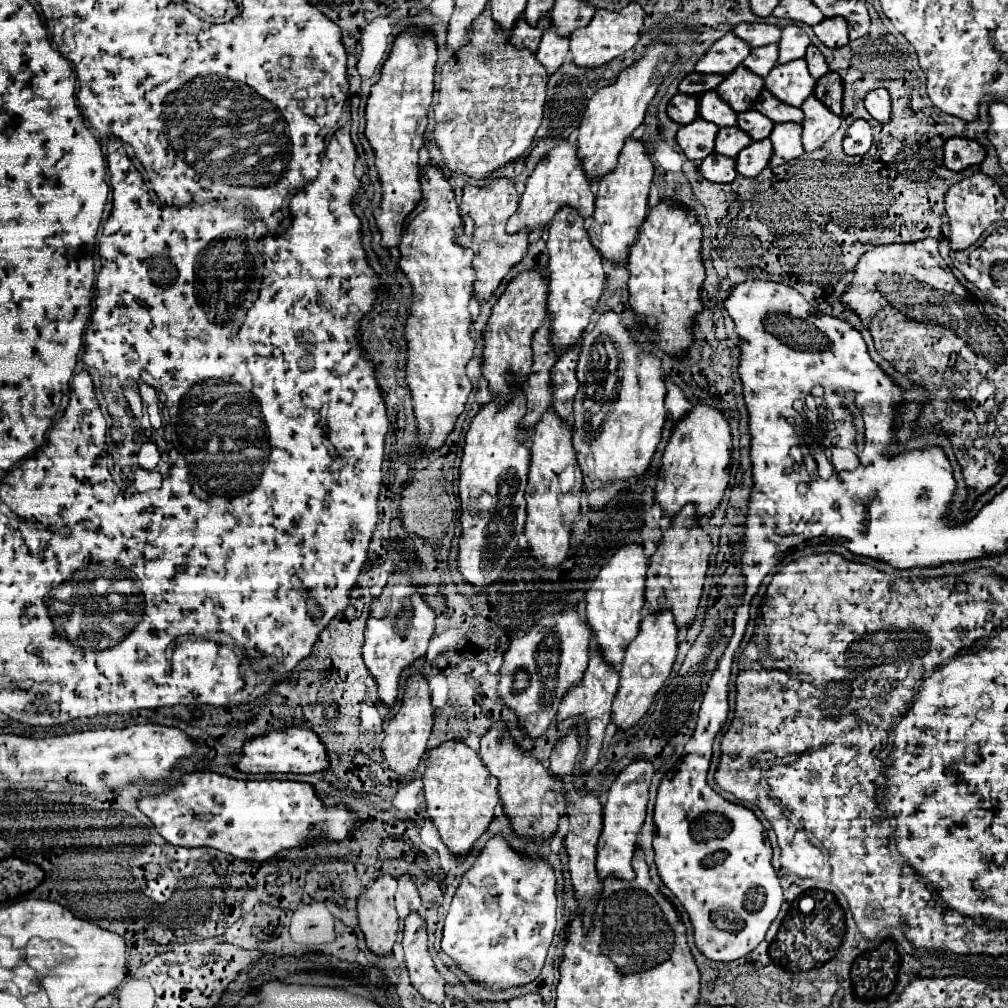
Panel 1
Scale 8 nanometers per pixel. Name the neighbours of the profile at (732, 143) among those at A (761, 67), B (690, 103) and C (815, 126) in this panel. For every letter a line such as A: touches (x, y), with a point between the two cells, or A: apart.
A: apart
B: apart
C: apart

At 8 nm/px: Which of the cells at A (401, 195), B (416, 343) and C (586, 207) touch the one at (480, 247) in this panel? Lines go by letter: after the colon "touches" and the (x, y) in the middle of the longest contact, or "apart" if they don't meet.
A: apart
B: touches (466, 246)
C: touches (510, 216)

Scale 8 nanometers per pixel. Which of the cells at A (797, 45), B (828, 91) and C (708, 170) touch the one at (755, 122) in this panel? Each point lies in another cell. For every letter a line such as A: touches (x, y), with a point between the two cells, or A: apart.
A: apart
B: apart
C: apart

